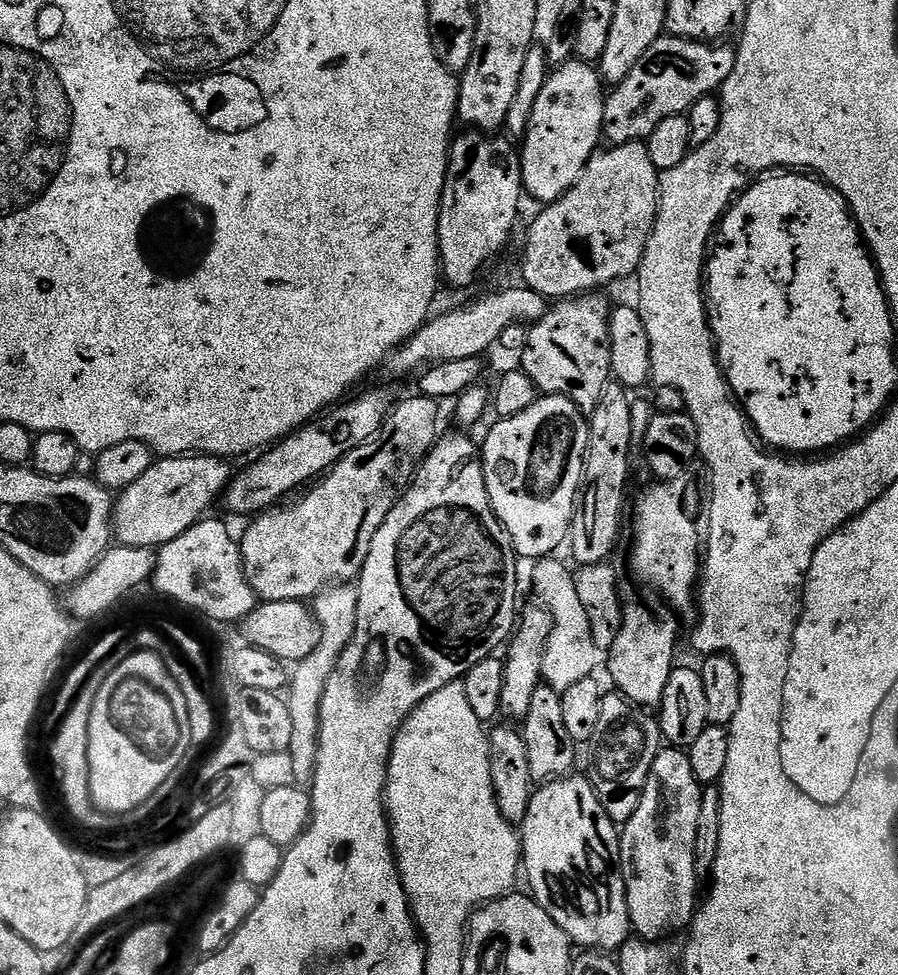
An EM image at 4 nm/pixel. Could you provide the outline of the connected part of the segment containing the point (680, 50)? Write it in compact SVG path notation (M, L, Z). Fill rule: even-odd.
M665 34L656 39L650 50L638 60L638 65L634 66L630 74L620 84L615 85L607 93L604 102L604 130L603 139L609 145L629 144L635 140L644 142L658 126L658 122L663 122L665 118L671 116L682 116L687 113L698 98L713 95L730 78L734 70L736 61L736 49L724 42L705 42L703 40L688 40L684 36L673 36Z

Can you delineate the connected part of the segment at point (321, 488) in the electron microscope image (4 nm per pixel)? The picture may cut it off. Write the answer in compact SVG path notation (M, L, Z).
M427 398L415 399L404 400L401 404L399 401L386 418L380 433L341 458L329 474L319 477L303 493L305 496L301 500L293 499L288 502L293 504L273 506L251 521L253 524L245 530L244 539L242 536L238 543L248 584L261 601L308 602L337 582L352 582L359 577L370 554L374 534L378 534L382 522L386 522L390 510L394 510L438 439L436 427L440 424L441 405Z

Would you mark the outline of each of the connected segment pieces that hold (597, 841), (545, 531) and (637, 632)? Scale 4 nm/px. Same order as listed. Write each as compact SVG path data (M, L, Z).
M576 775L541 783L533 791L530 810L519 829L522 872L528 875L532 899L558 922L573 945L612 954L633 931L620 873L620 832L602 810L592 781L587 775Z
M541 395L522 414L505 416L495 421L497 424L488 432L484 444L482 440L482 459L486 490L492 503L494 514L500 525L508 531L517 557L529 556L536 562L551 557L560 548L560 543L569 539L572 531L572 516L584 478L584 458L588 455L588 425L585 413L572 400L564 396Z
M628 604L623 609L621 629L611 649L606 652L608 676L619 695L645 710L655 709L662 702L666 682L670 682L676 660L676 624L671 615L659 620L640 604Z

